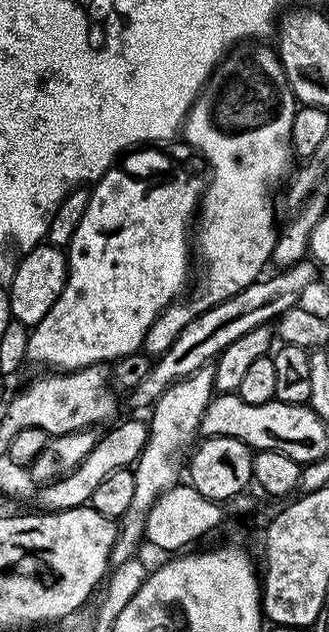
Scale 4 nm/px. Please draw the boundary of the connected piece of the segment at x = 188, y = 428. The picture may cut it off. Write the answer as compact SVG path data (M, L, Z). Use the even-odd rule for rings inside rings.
M215 365L203 366L191 377L168 386L152 407L150 412L152 418L149 417L148 420L146 448L140 453L139 460L132 470L135 476L134 498L130 500L128 509L119 519L114 548L111 549L109 562L111 567L115 568L124 564L126 560L130 560L139 553L138 546L141 540L145 539L148 520L153 508L159 502L161 495L179 483L182 476L180 456L184 448L199 435L201 418L216 392L215 384Z

